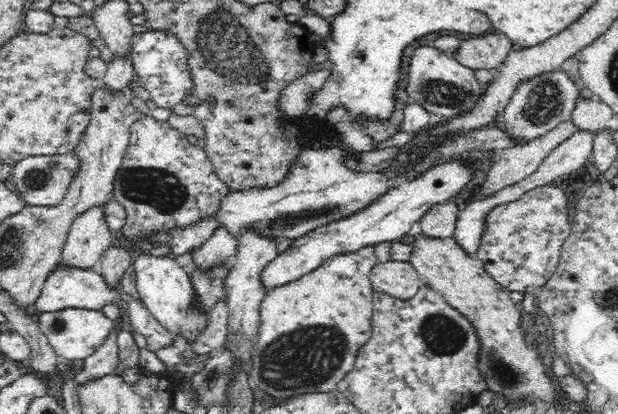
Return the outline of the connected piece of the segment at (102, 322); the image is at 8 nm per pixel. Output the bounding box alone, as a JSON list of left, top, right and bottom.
[34,308,116,360]

